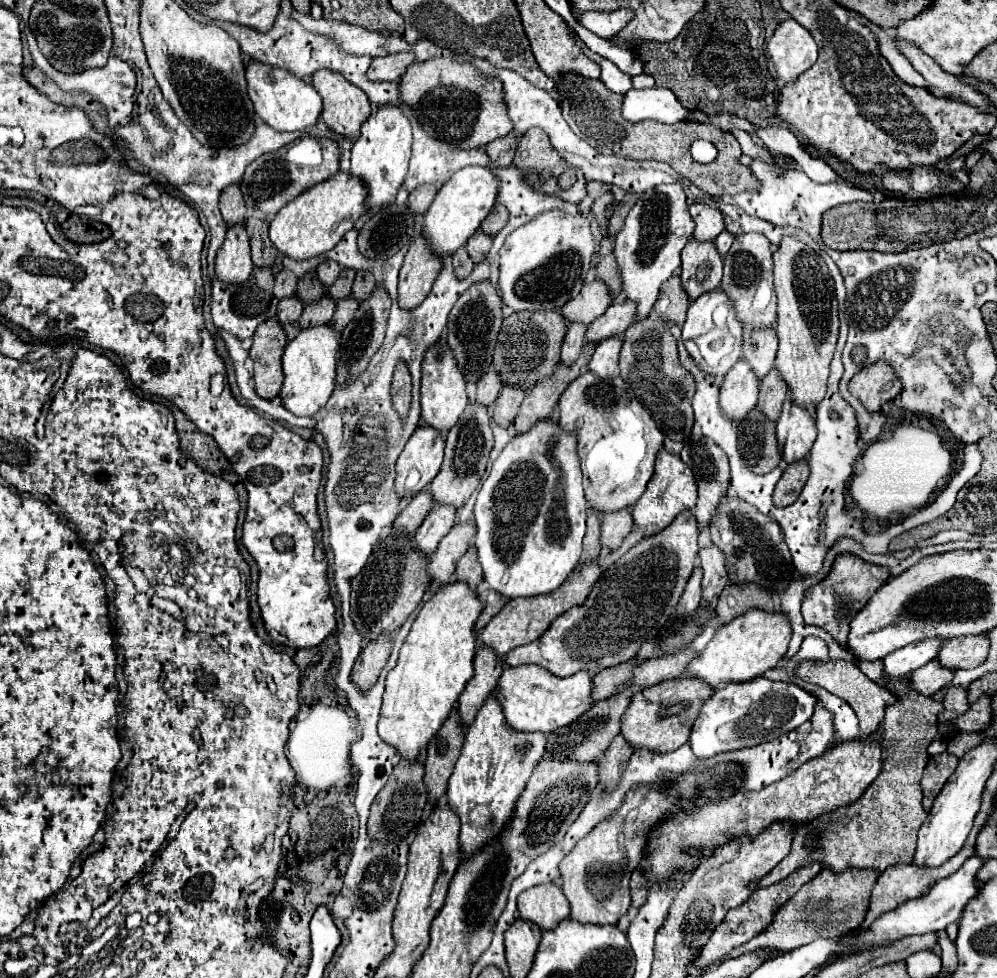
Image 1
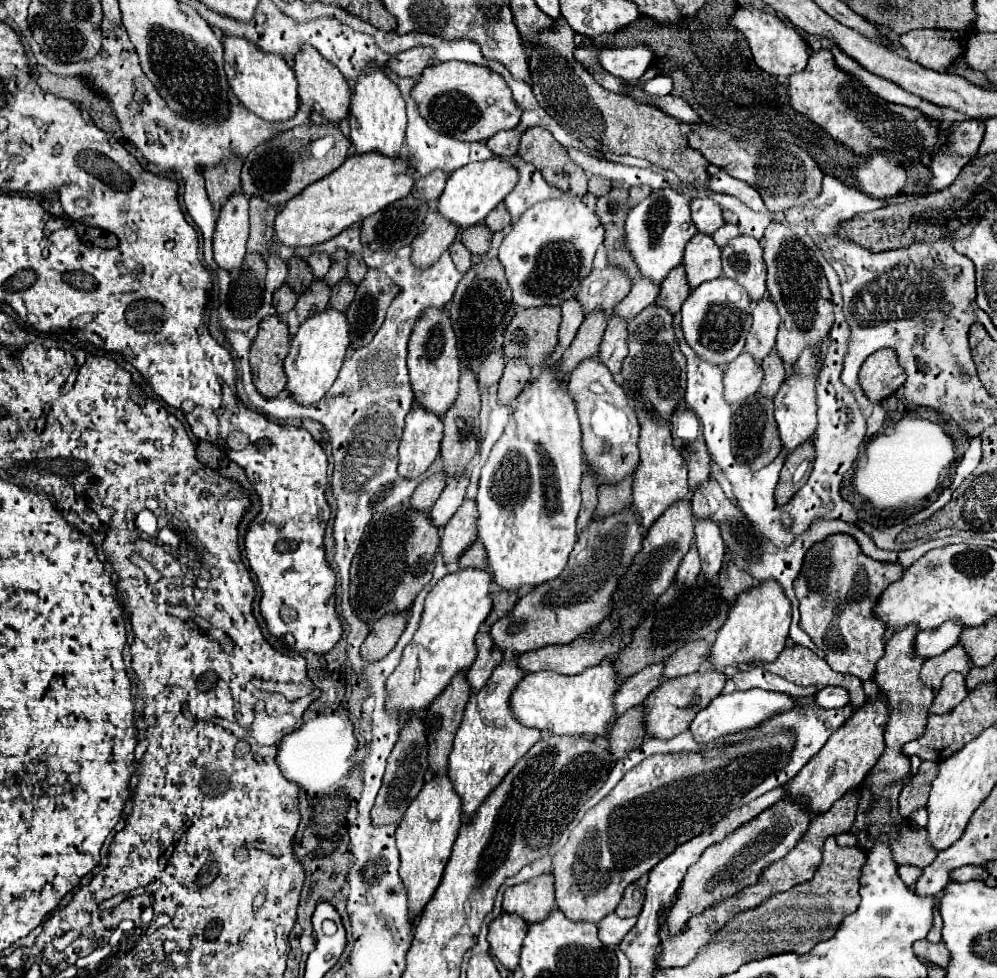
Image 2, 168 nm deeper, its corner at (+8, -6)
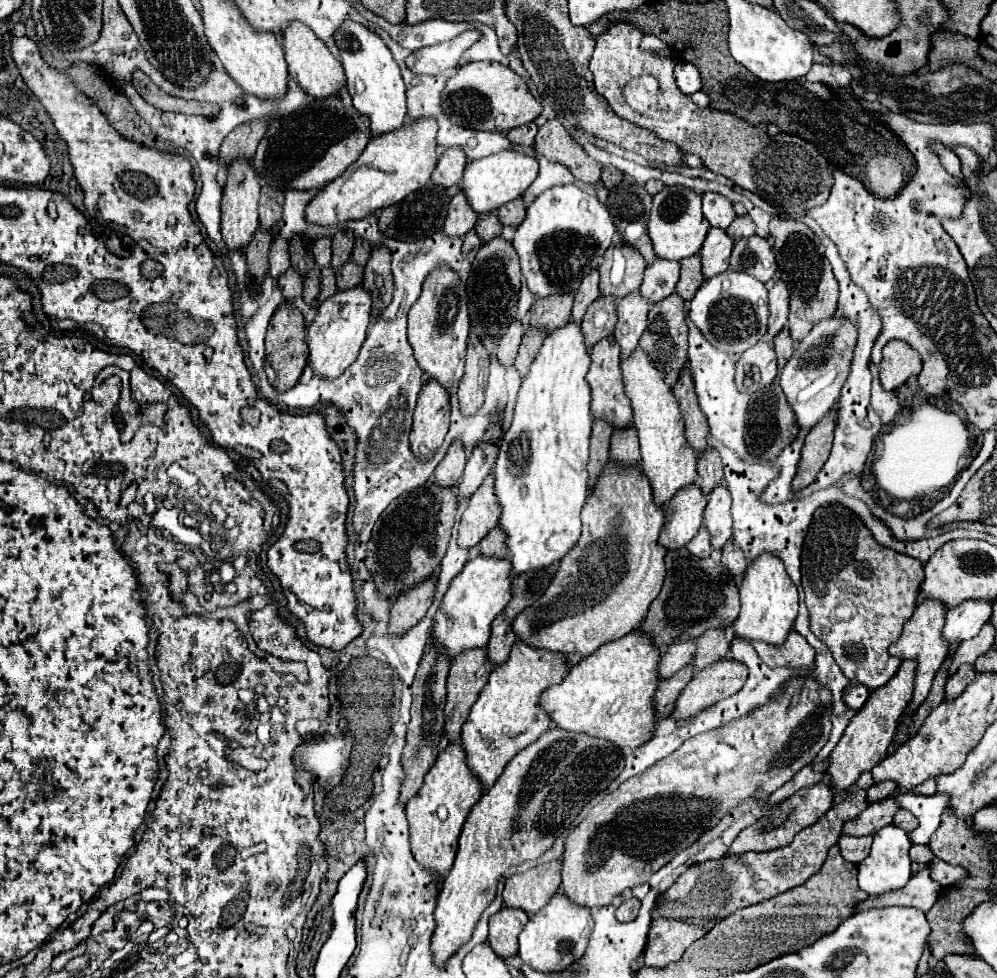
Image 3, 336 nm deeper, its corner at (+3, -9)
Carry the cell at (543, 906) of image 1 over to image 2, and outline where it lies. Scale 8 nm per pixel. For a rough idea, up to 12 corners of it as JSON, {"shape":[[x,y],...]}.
{"shape":[[552,874],[504,892],[504,910],[530,924],[556,902]]}

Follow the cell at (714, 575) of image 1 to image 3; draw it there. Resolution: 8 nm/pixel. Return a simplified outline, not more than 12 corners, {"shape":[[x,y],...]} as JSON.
{"shape":[[721,481],[709,493],[703,525],[711,545],[733,535],[731,497]]}

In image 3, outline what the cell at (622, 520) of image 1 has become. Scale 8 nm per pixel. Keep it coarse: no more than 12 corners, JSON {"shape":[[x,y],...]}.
{"shape":[[635,425],[613,431],[611,457],[639,463]]}

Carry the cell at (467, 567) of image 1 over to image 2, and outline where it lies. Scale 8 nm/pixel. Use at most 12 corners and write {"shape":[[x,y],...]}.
{"shape":[[474,542],[458,560],[460,570],[486,570],[486,554]]}

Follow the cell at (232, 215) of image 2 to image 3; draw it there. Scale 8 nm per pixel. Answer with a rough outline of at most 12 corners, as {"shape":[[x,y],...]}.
{"shape":[[233,161],[221,199],[221,233],[243,249],[259,215],[259,181],[249,161]]}

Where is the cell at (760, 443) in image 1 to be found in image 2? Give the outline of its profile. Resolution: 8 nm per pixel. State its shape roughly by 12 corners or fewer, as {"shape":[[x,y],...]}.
{"shape":[[772,400],[734,412],[732,452],[750,470],[780,454]]}

